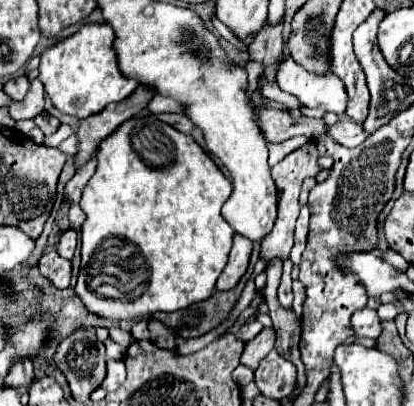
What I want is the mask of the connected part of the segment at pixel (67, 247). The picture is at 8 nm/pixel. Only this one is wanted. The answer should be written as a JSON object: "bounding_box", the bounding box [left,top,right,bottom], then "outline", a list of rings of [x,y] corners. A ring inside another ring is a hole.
{"bounding_box":[56,228,78,258],"outline":[[[70,228],[70,230],[66,230],[62,236],[60,236],[60,242],[58,242],[58,246],[56,246],[56,250],[58,250],[58,254],[62,256],[62,258],[72,258],[72,254],[74,254],[74,248],[76,248],[76,242],[78,242],[78,236],[76,236],[76,232]]]}

